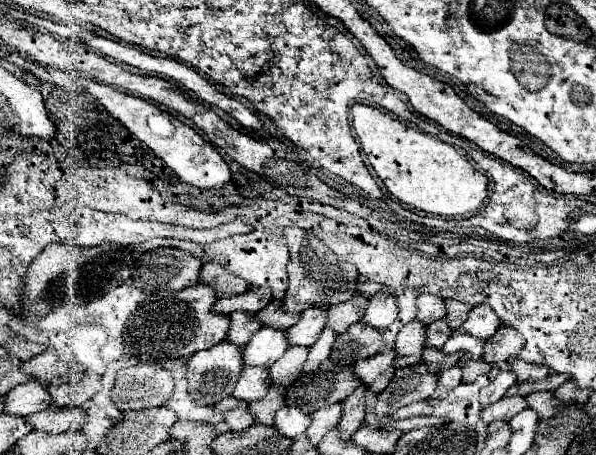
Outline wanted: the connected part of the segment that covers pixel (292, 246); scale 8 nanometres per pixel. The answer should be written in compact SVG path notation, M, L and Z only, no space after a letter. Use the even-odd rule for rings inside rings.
M285 232L287 246L289 246L289 286L283 298L283 310L285 312L297 312L301 314L303 310L317 306L333 306L347 302L353 292L355 292L355 282L357 282L357 270L353 264L339 260L319 238L315 238L311 232Z

